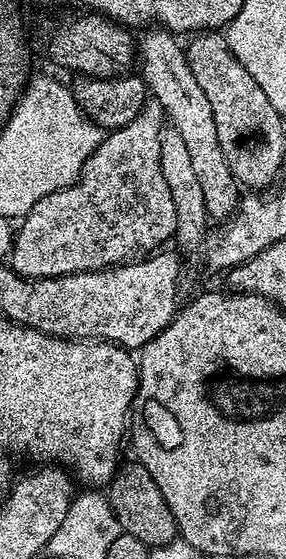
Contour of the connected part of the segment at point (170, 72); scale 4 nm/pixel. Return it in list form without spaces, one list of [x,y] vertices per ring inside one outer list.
[[[146,29],[141,32],[141,35],[142,40],[140,37],[136,43],[136,55],[140,60],[140,74],[142,80],[146,83],[146,90],[152,96],[153,102],[159,103],[162,107],[169,126],[174,127],[176,133],[180,133],[180,138],[183,139],[185,147],[188,148],[192,170],[196,172],[196,177],[200,180],[200,190],[204,192],[207,216],[211,220],[225,221],[238,210],[240,184],[224,161],[224,153],[220,149],[220,140],[216,138],[216,120],[212,118],[212,105],[208,102],[207,95],[200,90],[196,77],[192,77],[192,69],[186,60],[183,44],[181,42],[178,44],[174,40],[177,38],[171,32],[165,29]]]

